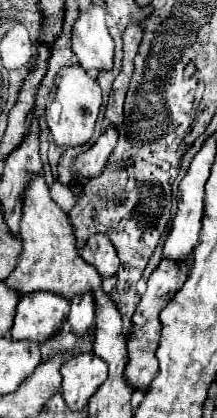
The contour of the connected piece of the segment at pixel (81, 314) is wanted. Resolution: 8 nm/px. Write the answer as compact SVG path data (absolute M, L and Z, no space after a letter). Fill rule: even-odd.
M79 294L71 300L69 322L77 336L85 334L95 320L95 298L93 294Z

